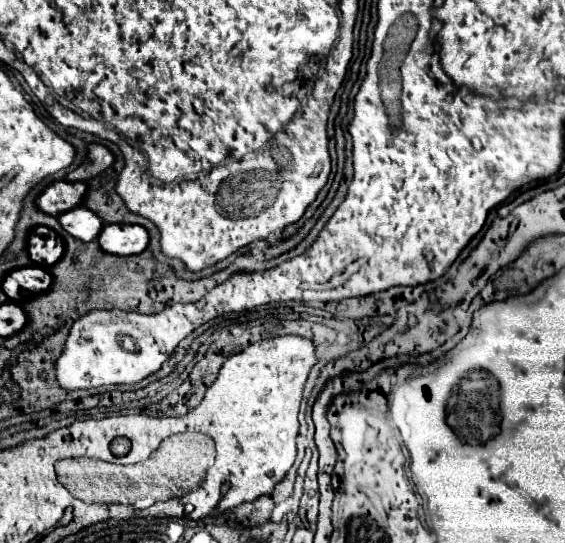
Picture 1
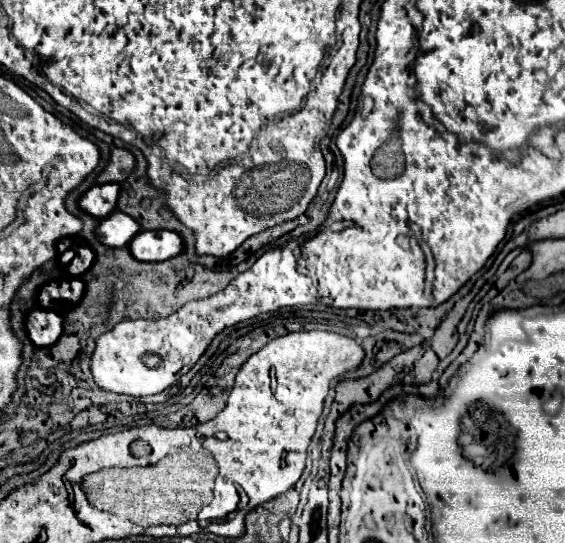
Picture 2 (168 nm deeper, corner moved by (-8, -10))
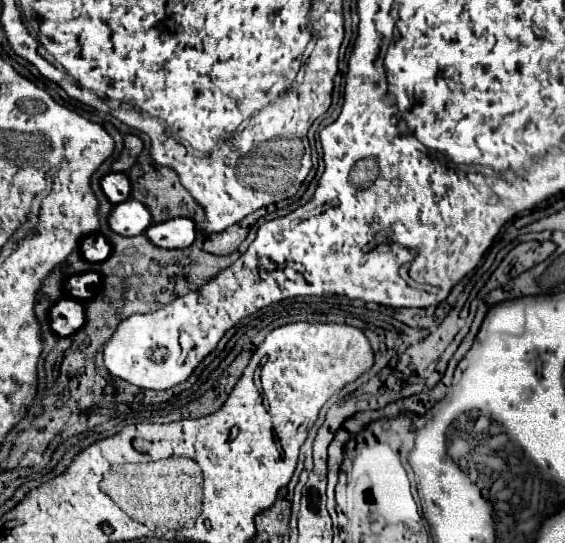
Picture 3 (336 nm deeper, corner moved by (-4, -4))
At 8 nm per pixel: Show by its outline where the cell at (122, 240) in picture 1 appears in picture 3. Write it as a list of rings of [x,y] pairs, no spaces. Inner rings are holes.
[[[170,219],[162,223],[154,223],[146,229],[146,237],[152,245],[162,249],[182,249],[190,247],[196,239],[196,227],[192,219]]]

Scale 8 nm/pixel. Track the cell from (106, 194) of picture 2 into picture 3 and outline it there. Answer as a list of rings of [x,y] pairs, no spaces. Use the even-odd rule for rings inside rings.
[[[108,173],[104,179],[102,179],[102,191],[106,195],[106,199],[116,205],[116,203],[122,203],[124,199],[128,199],[130,195],[130,181],[124,173]]]

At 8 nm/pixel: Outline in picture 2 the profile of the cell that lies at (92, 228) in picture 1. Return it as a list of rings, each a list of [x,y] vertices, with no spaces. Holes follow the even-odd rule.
[[[116,211],[100,219],[96,227],[96,237],[108,247],[126,247],[138,231],[140,231],[140,223],[134,217]]]

